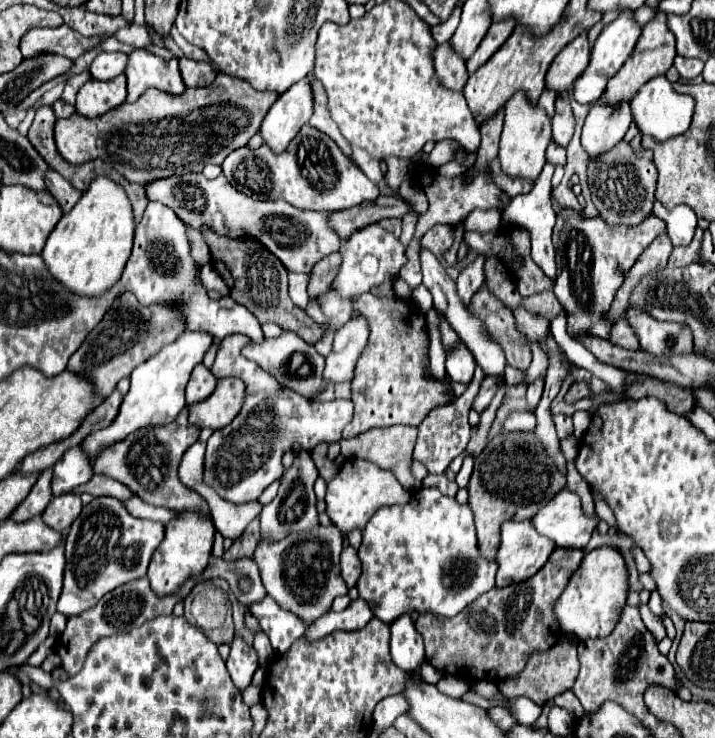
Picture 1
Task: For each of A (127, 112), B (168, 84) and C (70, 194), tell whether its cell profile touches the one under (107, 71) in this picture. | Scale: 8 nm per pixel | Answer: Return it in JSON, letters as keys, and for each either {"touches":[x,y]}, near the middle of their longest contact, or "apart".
{"A":"apart","B":{"touches":[125,64]},"C":"apart"}

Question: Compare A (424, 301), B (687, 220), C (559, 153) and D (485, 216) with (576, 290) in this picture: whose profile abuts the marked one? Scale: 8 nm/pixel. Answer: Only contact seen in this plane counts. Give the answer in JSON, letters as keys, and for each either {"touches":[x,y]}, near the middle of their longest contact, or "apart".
{"A":"apart","B":{"touches":[660,219]},"C":"apart","D":"apart"}

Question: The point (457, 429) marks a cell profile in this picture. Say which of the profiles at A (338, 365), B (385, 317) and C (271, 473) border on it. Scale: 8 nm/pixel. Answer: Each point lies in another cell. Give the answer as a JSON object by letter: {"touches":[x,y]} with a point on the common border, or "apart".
{"A":"apart","B":{"touches":[434,409]},"C":"apart"}

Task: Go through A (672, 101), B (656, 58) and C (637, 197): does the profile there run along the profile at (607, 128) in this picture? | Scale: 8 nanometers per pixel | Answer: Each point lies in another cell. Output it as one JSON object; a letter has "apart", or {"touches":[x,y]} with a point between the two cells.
{"A":{"touches":[631,111]},"B":{"touches":[614,102]},"C":{"touches":[605,151]}}

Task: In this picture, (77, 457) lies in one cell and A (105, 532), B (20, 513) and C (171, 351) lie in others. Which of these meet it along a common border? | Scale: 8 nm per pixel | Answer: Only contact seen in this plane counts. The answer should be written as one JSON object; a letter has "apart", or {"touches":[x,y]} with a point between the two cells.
{"A":"apart","B":{"touches":[50,482]},"C":{"touches":[86,452]}}

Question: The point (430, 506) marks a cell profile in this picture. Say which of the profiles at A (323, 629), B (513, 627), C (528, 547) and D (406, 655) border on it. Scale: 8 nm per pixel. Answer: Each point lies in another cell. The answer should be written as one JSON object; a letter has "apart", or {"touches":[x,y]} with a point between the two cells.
{"A":{"touches":[367,605]},"B":{"touches":[460,611]},"C":{"touches":[496,572]},"D":{"touches":[399,617]}}

